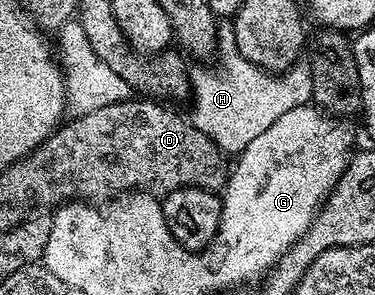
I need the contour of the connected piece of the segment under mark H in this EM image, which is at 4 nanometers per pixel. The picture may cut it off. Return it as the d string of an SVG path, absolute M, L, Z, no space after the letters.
M220 23L216 37L223 70L194 67L190 71L193 112L189 119L195 128L214 141L221 152L237 156L286 111L312 101L312 70L303 60L296 61L284 74L272 74L253 66L237 50L232 23Z

